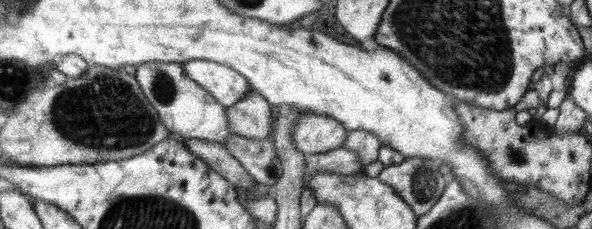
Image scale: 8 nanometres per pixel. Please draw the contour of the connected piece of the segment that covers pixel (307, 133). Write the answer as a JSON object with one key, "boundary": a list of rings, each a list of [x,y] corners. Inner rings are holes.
{"boundary":[[[319,113],[303,114],[292,131],[292,142],[304,156],[326,153],[341,148],[347,130],[334,118]]]}

